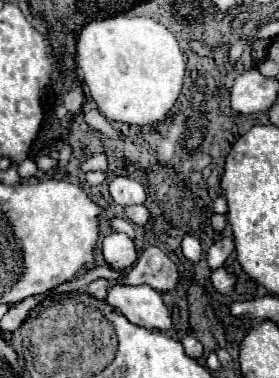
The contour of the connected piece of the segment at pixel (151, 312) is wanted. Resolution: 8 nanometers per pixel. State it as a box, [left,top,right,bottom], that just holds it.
[106,283,170,329]

